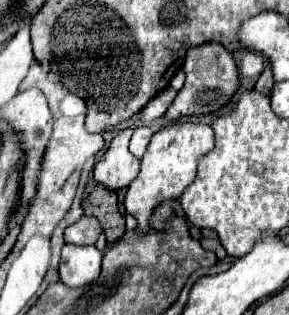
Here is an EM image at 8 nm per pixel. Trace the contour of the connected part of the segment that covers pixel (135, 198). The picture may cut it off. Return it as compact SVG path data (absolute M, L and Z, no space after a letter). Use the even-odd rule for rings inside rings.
M172 124L164 126L158 130L150 144L148 150L142 158L142 168L136 180L128 186L128 194L124 198L126 212L132 214L138 220L138 230L148 232L150 224L148 218L162 200L176 200L182 196L182 192L194 182L196 178L196 162L202 154L206 154L214 146L214 130L208 124Z

